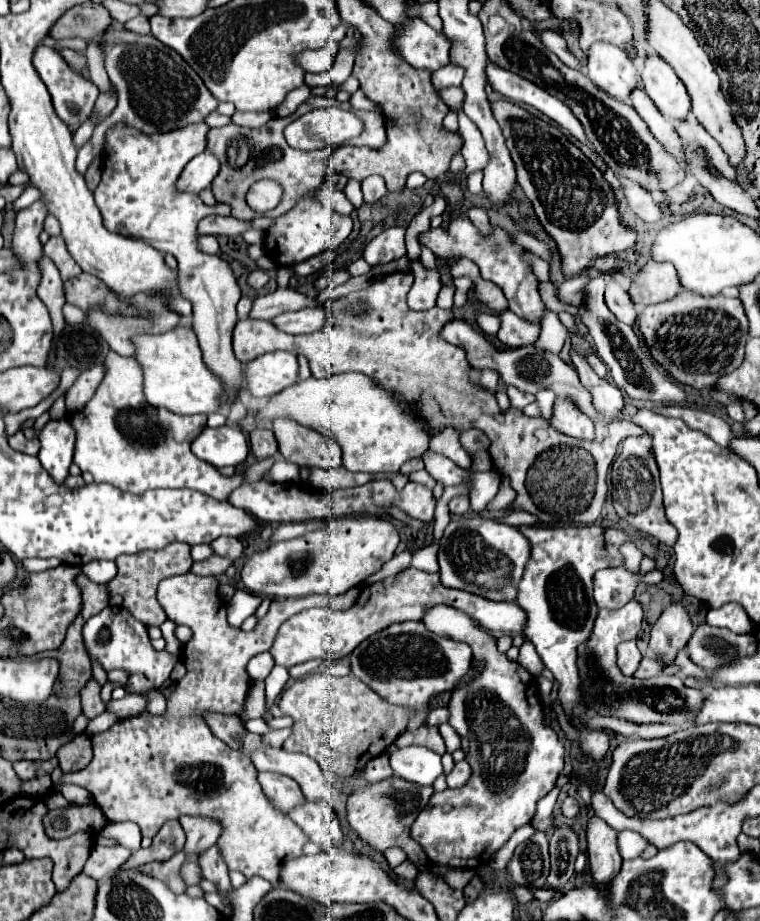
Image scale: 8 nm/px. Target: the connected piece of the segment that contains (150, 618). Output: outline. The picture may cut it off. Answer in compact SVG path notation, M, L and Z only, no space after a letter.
M170 543L164 549L158 551L144 551L136 555L120 555L116 559L118 565L118 575L108 583L110 585L110 595L122 595L124 603L122 607L130 609L138 621L146 621L146 625L162 625L166 621L166 613L162 605L156 599L156 589L158 583L166 577L174 575L184 575L192 567L192 557L190 557L190 545L186 543Z

